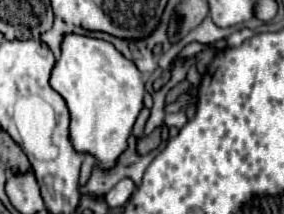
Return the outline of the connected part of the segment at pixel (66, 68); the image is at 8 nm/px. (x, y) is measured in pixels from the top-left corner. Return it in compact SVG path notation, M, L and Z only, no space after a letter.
M66 35L62 43L62 57L54 65L50 85L54 91L58 91L64 97L70 109L72 147L82 155L92 155L96 159L96 165L102 171L110 171L118 163L120 155L126 151L128 137L132 135L136 117L144 107L142 101L144 101L146 91L144 91L142 73L138 71L138 67L132 61L126 61L126 57L122 57L122 53L118 53L114 45L110 45L108 41L84 37L84 35Z

